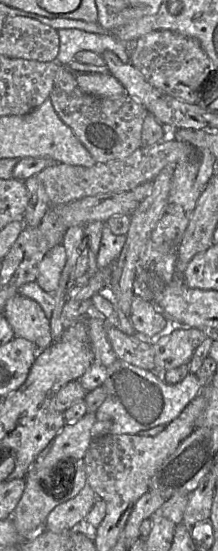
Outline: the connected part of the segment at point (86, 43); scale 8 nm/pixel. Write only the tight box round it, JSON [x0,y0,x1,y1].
[56,29,130,66]

